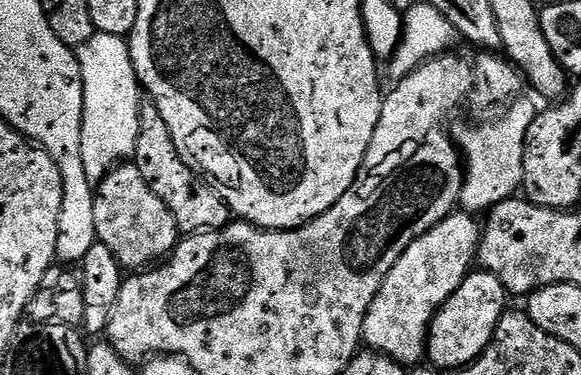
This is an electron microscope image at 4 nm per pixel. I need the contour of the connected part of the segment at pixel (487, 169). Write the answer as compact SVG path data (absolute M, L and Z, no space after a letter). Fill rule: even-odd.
M517 97L507 107L509 110L505 112L504 118L490 123L489 126L464 126L460 131L455 131L454 141L466 163L464 187L459 200L459 205L465 211L487 212L499 202L513 197L523 187L522 160L526 132L530 132L530 124L534 124L538 113L538 106L524 97Z

